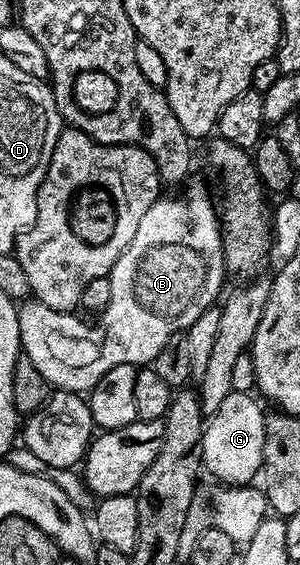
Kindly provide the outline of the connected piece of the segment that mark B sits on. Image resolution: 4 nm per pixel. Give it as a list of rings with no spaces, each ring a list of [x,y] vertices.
[[[190,184],[186,185],[188,188],[183,200],[164,195],[155,200],[149,210],[145,210],[137,226],[137,234],[133,234],[133,242],[125,246],[111,271],[111,301],[101,312],[103,328],[90,328],[75,314],[58,312],[34,298],[28,298],[18,305],[22,355],[27,356],[37,370],[41,370],[52,389],[87,394],[97,386],[97,382],[101,382],[105,374],[109,374],[109,370],[113,370],[113,366],[150,365],[157,354],[161,354],[161,346],[165,346],[171,336],[186,333],[193,322],[201,318],[203,311],[212,307],[219,295],[224,295],[223,280],[226,281],[228,275],[227,267],[223,264],[223,233],[217,204],[212,193],[210,196],[201,185]]]

